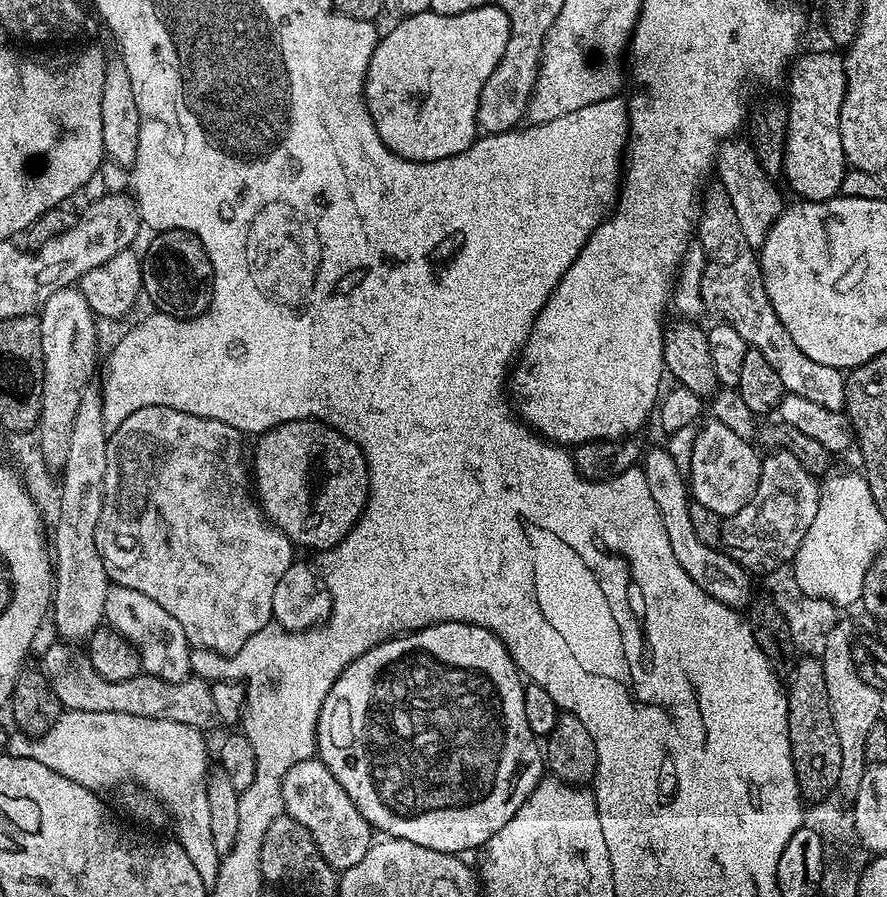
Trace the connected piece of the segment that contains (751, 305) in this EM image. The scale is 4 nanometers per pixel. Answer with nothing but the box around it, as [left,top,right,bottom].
[698,186,846,412]

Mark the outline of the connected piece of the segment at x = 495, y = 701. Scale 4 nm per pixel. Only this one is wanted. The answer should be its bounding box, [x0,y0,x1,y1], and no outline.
[316,620,546,854]

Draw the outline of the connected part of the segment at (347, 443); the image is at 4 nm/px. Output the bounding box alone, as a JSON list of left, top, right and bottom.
[250,420,368,550]

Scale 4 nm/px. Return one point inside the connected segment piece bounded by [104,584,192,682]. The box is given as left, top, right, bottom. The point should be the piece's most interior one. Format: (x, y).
(164, 651)

